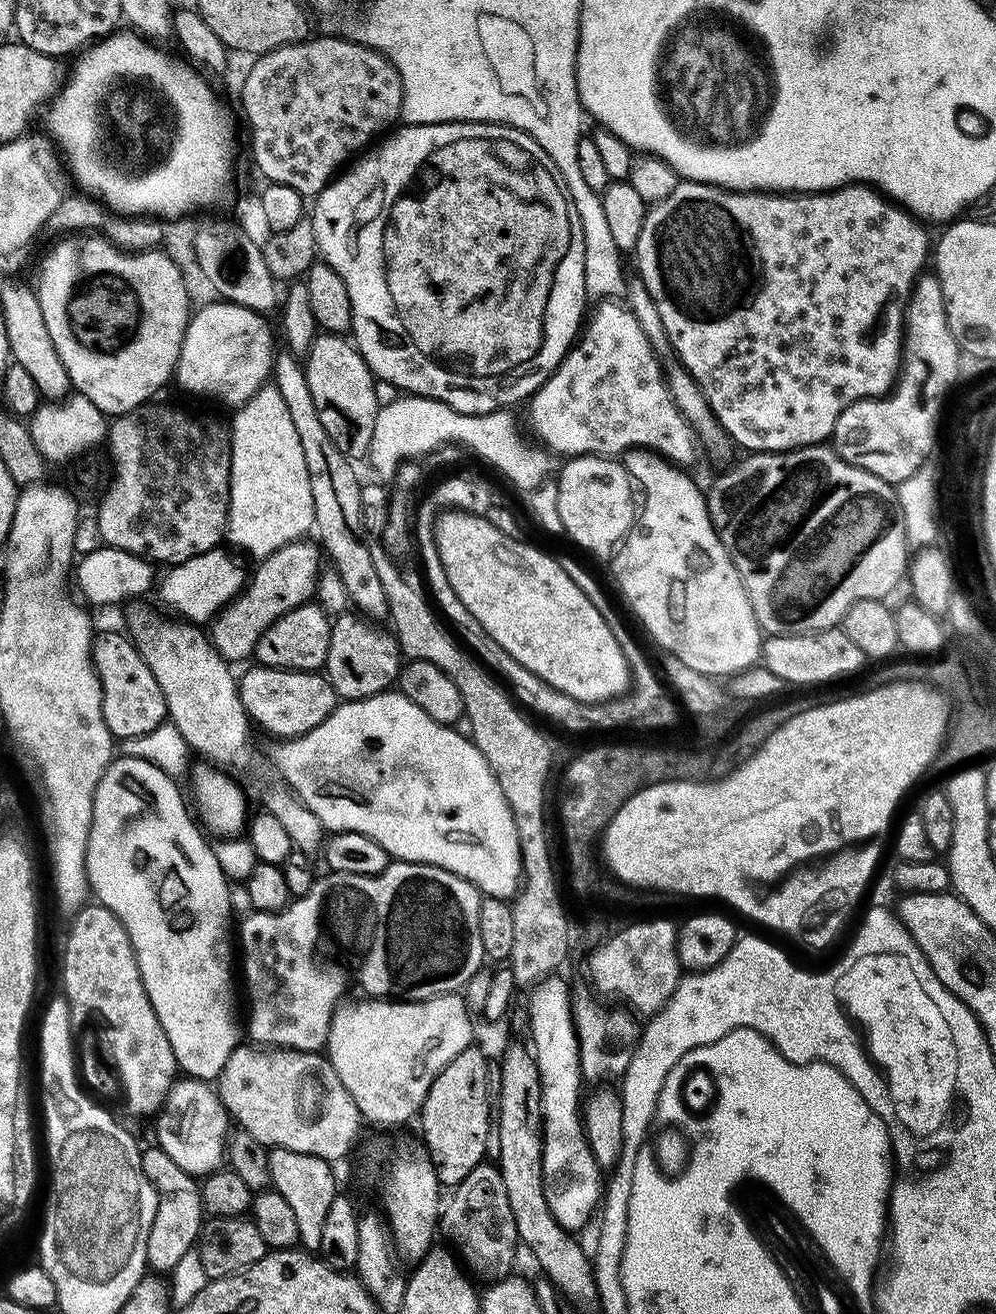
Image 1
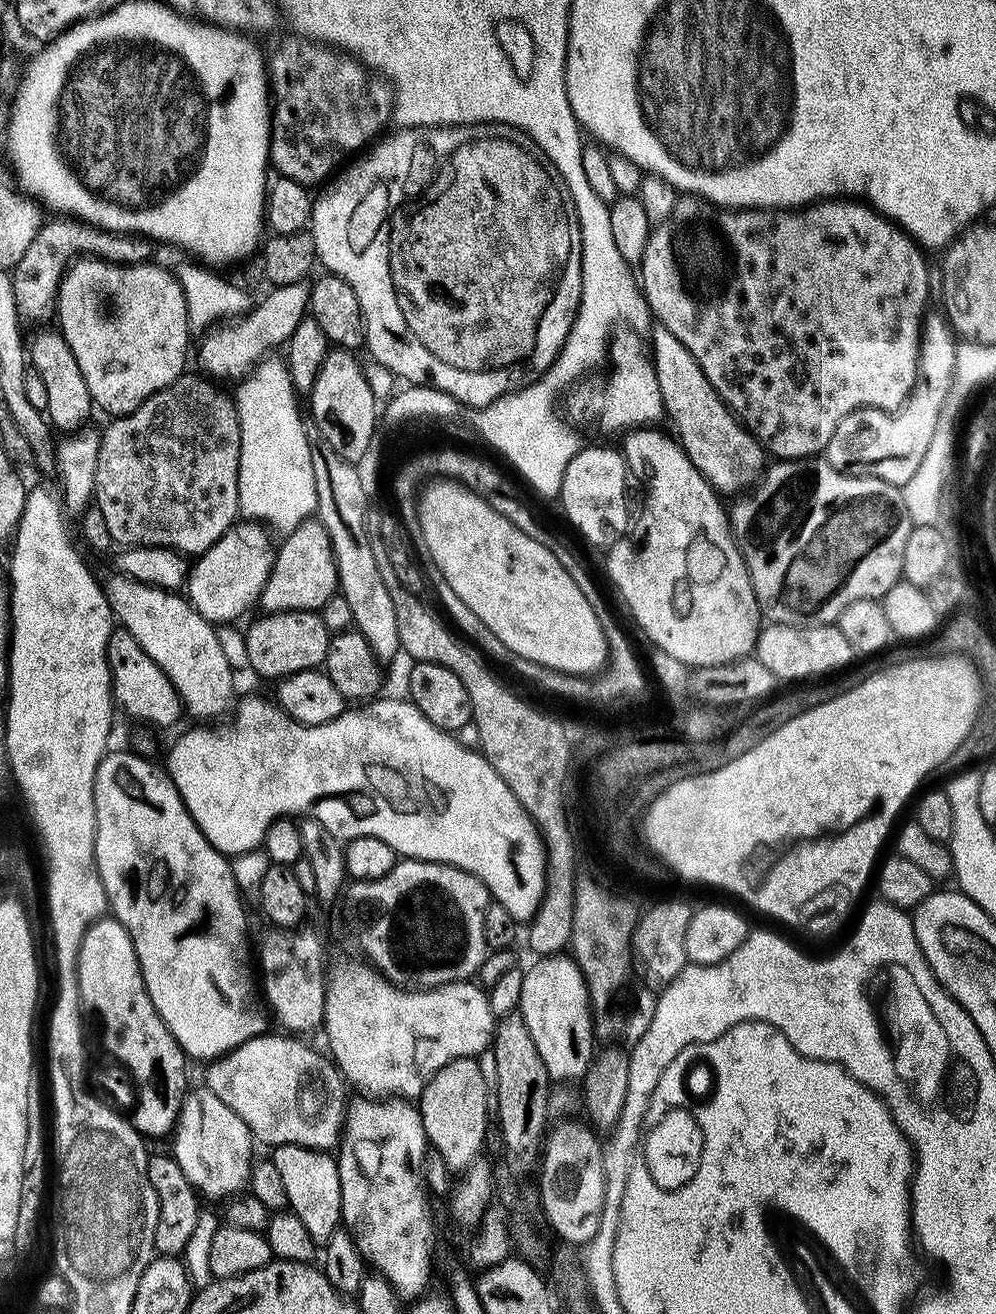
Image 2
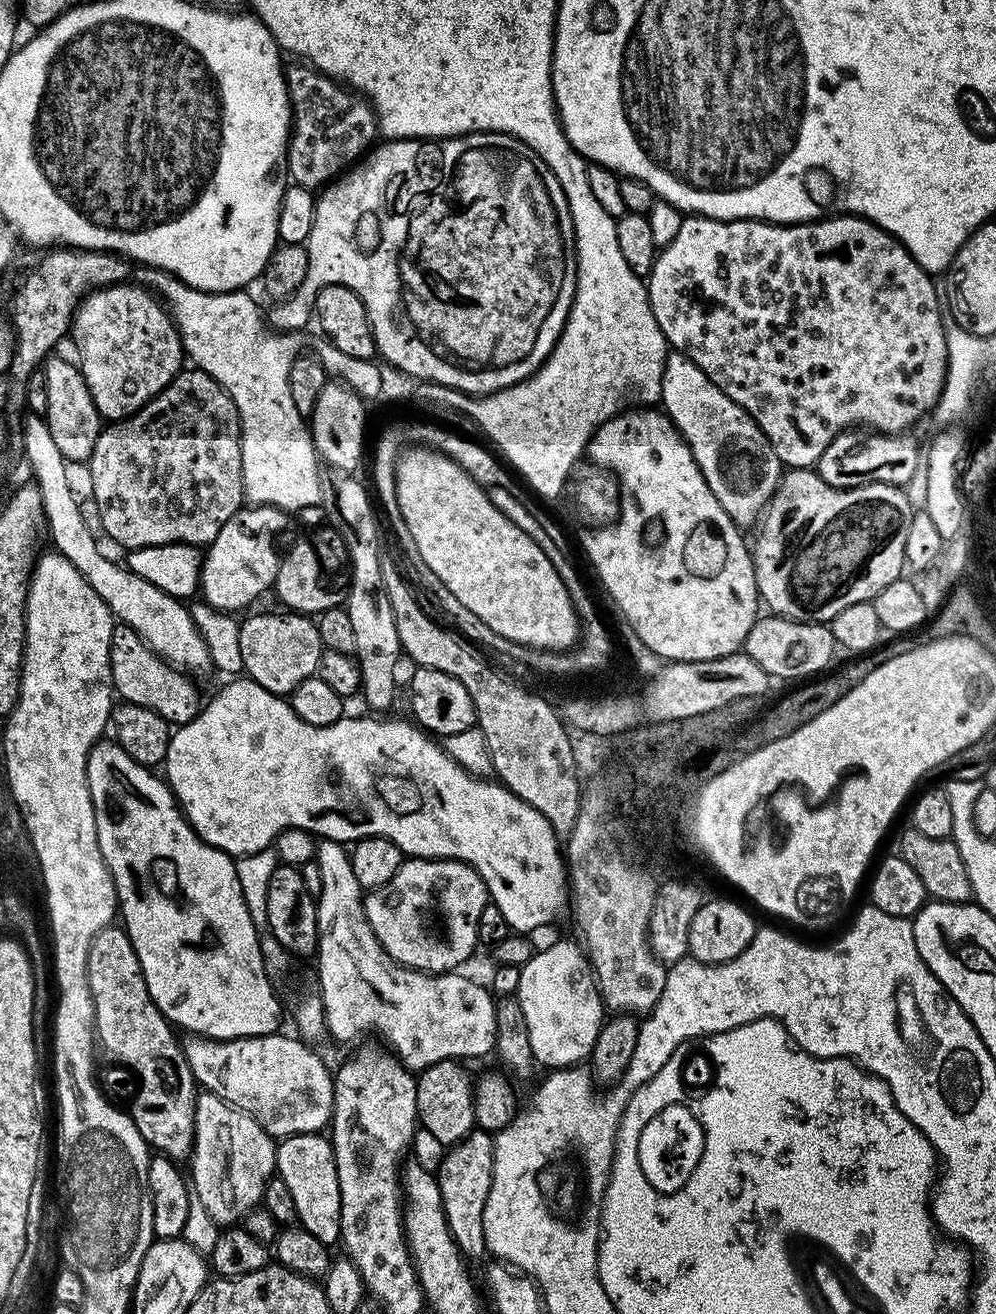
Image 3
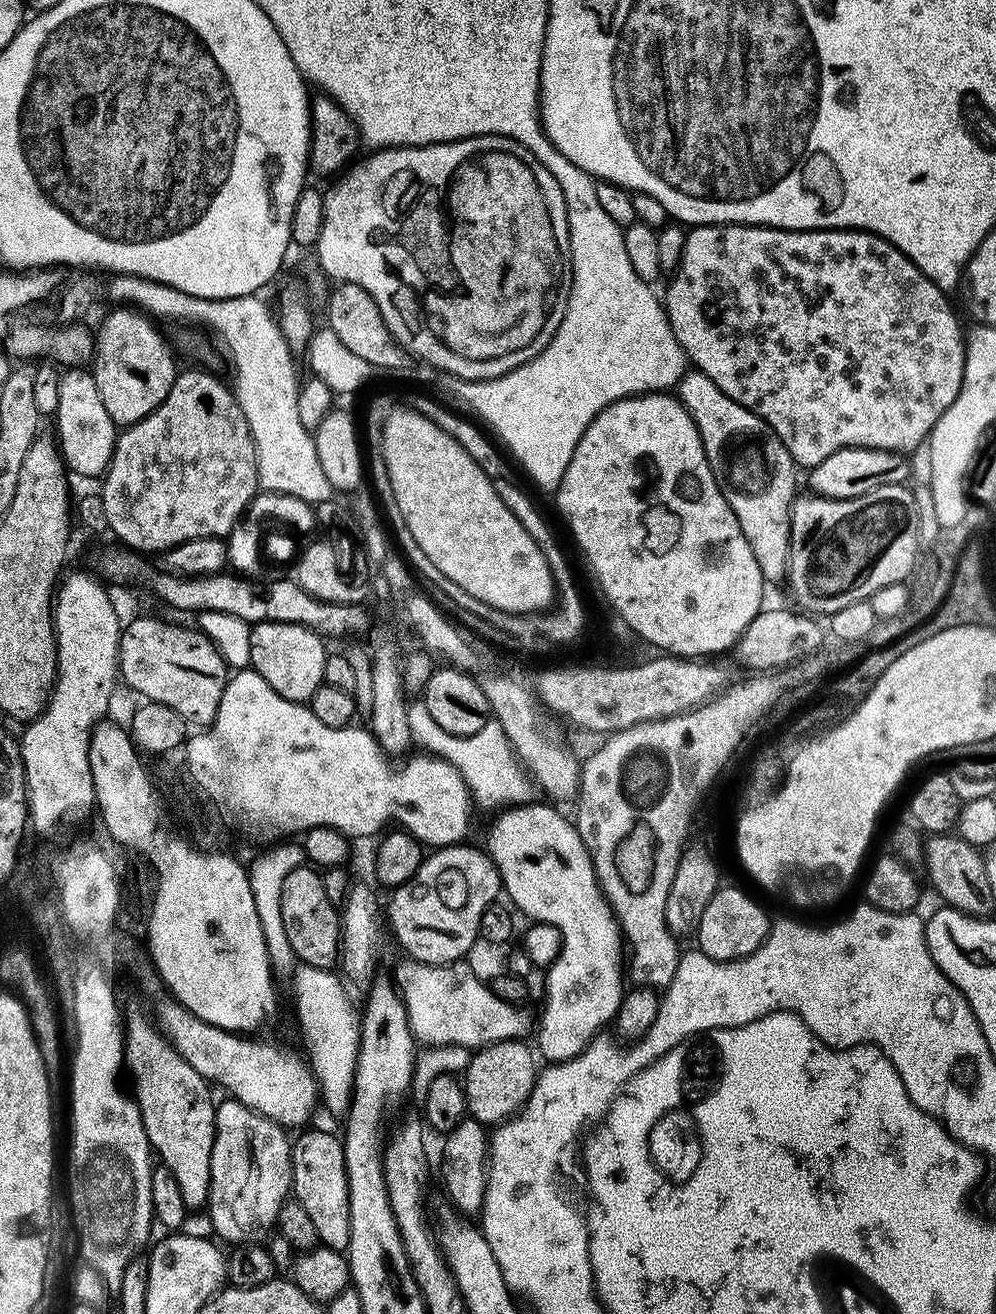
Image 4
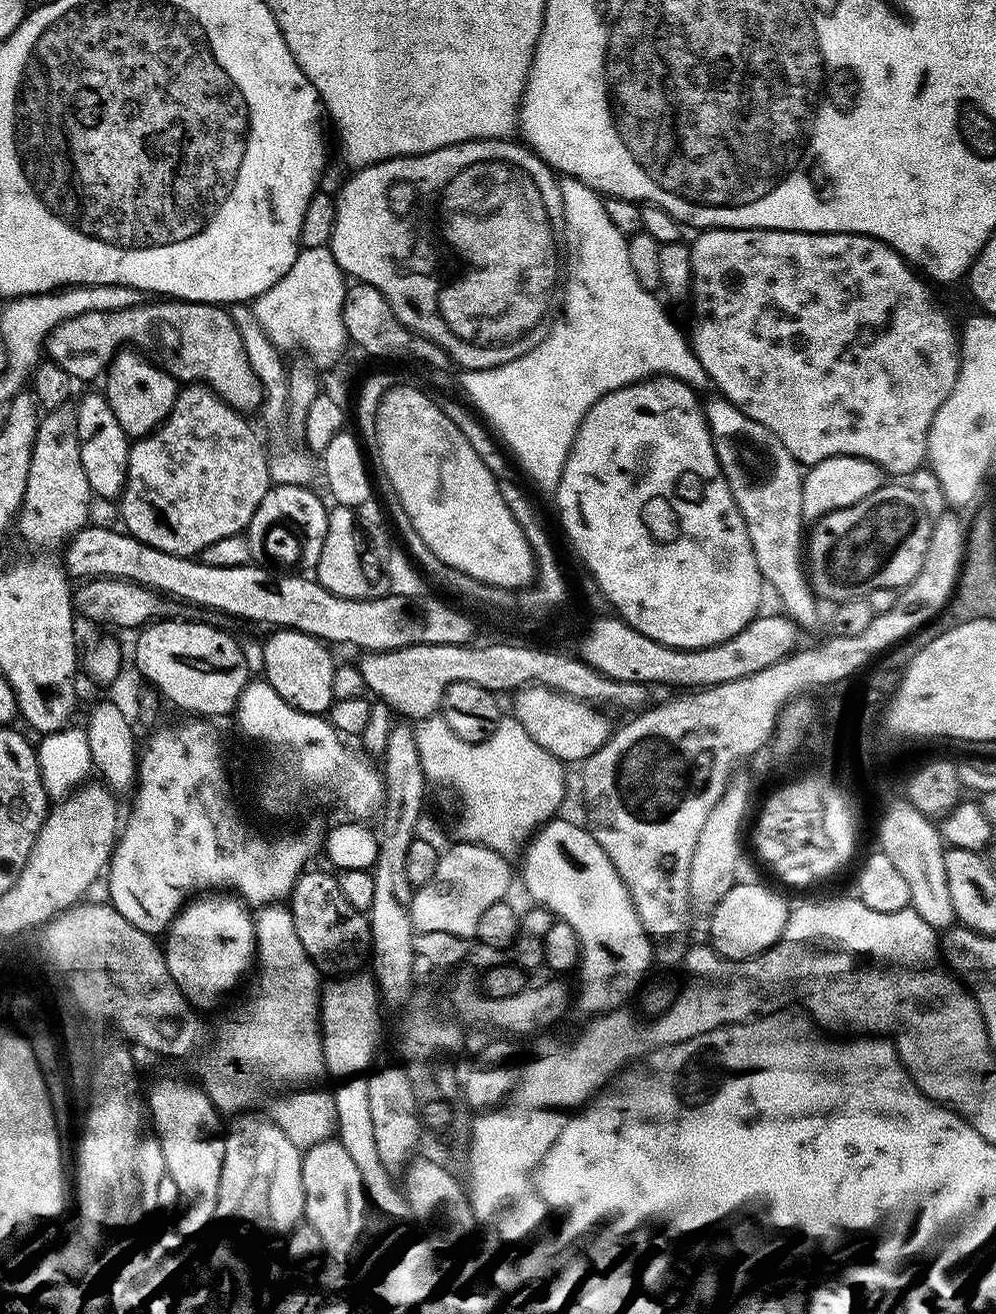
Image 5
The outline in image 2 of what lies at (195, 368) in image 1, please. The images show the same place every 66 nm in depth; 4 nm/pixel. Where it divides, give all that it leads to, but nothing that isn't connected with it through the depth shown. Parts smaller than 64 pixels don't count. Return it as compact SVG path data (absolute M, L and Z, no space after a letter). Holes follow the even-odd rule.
M297 285L273 287L264 301L257 303L247 314L224 325L220 324L209 329L200 346L198 356L207 375L217 378L243 379L269 355L275 344L283 345L298 322L305 315L306 300L298 293ZM260 304L260 305L259 305Z

